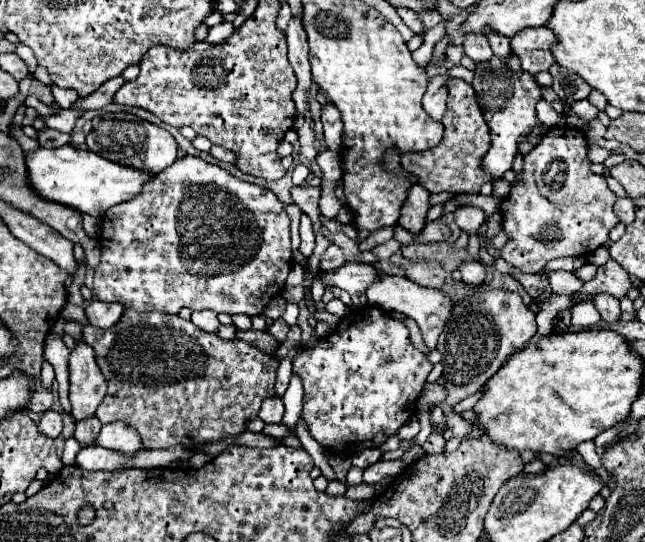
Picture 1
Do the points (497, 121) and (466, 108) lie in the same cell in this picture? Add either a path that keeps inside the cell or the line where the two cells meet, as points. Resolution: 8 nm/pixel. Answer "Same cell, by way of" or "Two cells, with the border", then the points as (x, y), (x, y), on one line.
Two cells, with the border (472, 84), (477, 104), (484, 114), (485, 124), (488, 124), (489, 136), (491, 137), (489, 149), (485, 150), (485, 155), (482, 158)

